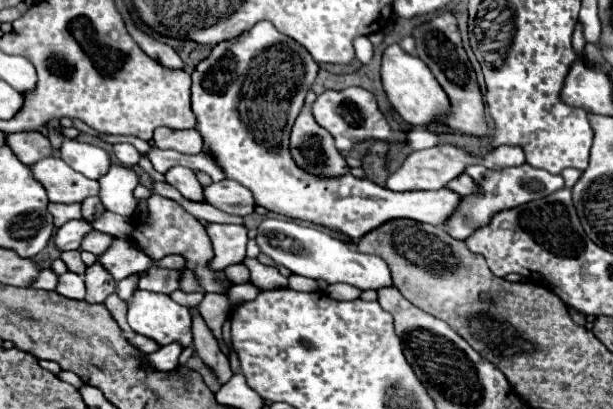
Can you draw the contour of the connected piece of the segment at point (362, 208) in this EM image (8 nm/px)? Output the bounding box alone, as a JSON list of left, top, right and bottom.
[191,22,461,240]

